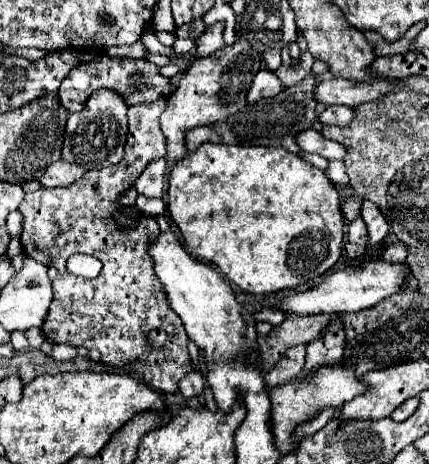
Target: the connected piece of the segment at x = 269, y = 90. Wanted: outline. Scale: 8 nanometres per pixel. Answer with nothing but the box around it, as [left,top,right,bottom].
[247,69,281,103]

